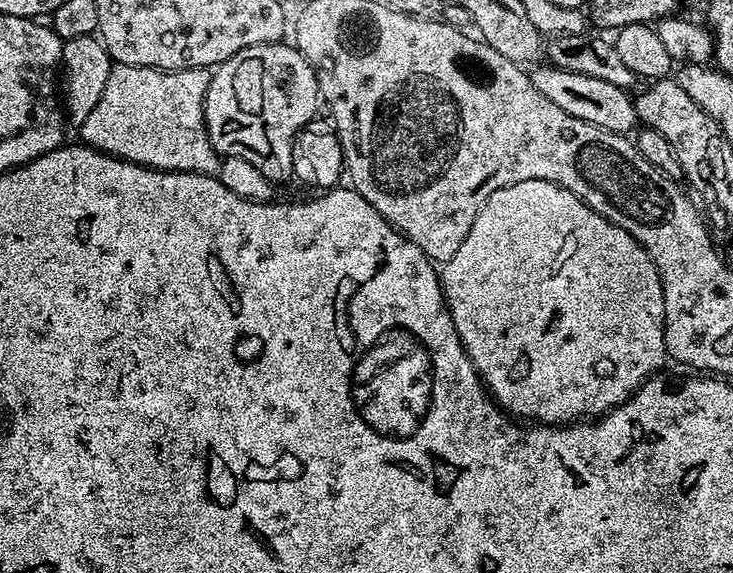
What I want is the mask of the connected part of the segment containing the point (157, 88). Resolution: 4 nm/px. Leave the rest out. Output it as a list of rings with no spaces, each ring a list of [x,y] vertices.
[[[116,64],[106,78],[106,90],[90,118],[78,125],[79,139],[119,160],[160,168],[164,172],[193,172],[216,176],[220,155],[208,137],[204,121],[204,99],[212,81],[207,68],[184,68],[181,72],[161,72],[159,68],[139,68]]]

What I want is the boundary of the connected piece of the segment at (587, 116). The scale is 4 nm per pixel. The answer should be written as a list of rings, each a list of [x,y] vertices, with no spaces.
[[[555,66],[540,67],[533,67],[530,72],[538,94],[546,94],[546,98],[550,98],[554,106],[566,110],[566,114],[605,128],[607,132],[628,134],[631,133],[632,127],[637,127],[633,97],[625,89],[614,86],[614,82],[606,82],[603,78],[590,78],[590,74],[574,74],[570,70],[562,70]]]

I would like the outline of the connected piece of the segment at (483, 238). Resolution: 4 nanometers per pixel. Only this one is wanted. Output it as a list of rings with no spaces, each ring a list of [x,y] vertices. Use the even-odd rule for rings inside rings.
[[[529,182],[494,190],[494,194],[486,198],[480,212],[474,218],[474,226],[470,226],[466,242],[458,246],[458,254],[443,261],[438,275],[440,286],[444,289],[444,303],[448,305],[448,313],[458,330],[458,338],[470,362],[475,366],[480,379],[484,381],[489,396],[505,413],[513,417],[525,416],[528,422],[549,426],[564,426],[581,418],[599,418],[617,408],[619,404],[626,403],[645,380],[659,373],[656,371],[663,366],[664,360],[666,361],[664,291],[654,262],[642,245],[630,234],[626,234],[626,230],[622,230],[622,226],[614,226],[614,222],[590,210],[586,202],[582,202],[574,194],[570,194],[570,190],[557,184]]]

